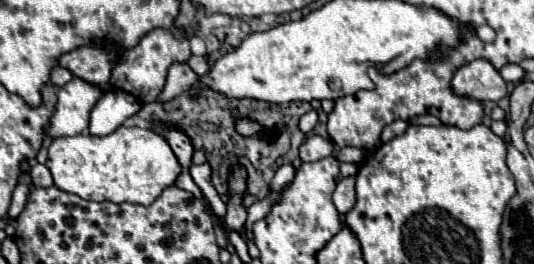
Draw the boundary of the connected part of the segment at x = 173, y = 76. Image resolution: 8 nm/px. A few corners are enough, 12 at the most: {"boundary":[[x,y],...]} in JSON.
{"boundary":[[187,62],[169,66],[157,101],[168,102],[178,91],[202,88]]}

